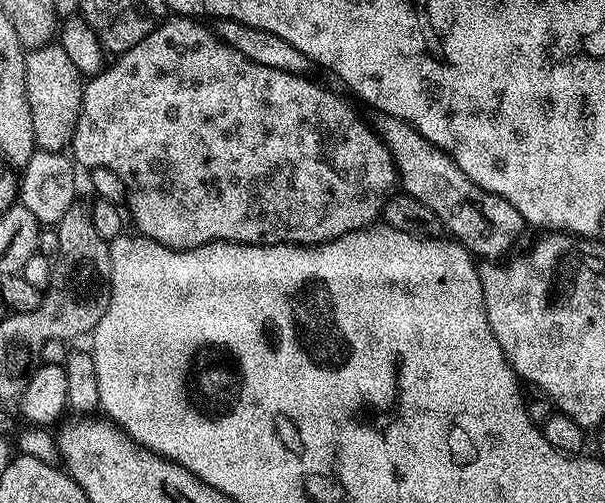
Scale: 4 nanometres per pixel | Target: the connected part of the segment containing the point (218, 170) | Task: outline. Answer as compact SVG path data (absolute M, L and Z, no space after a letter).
M195 17L164 18L144 39L137 41L133 49L122 52L112 67L110 64L84 82L81 113L69 148L74 162L84 169L113 169L127 190L125 201L131 205L131 215L135 218L134 230L175 251L197 249L206 243L248 243L254 247L278 243L314 245L328 243L345 233L372 226L380 218L384 200L392 194L391 186L396 186L397 172L389 149L385 149L370 126L355 116L354 109L341 96L318 87L314 78L269 69L269 65L257 65L257 61L249 61L249 57L241 57L237 49L225 45L214 30L203 23L206 22Z

